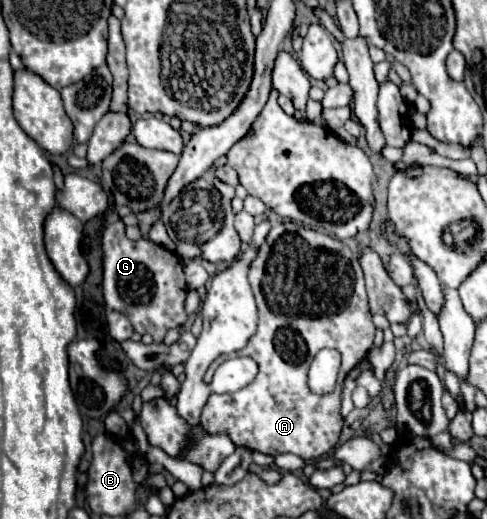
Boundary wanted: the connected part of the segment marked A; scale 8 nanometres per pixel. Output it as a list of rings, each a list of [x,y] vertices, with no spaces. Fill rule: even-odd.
[[[282,222],[272,226],[266,242],[260,246],[258,256],[250,264],[250,286],[258,304],[258,330],[250,342],[232,356],[250,356],[258,362],[260,372],[252,384],[234,394],[210,394],[202,408],[200,424],[210,434],[226,434],[236,446],[258,450],[278,456],[282,452],[298,454],[304,460],[318,460],[326,456],[340,438],[342,414],[340,394],[346,374],[368,354],[374,340],[374,324],[368,310],[366,286],[358,256],[338,238],[320,234],[310,228],[296,226],[294,222]],[[322,348],[336,348],[342,352],[342,368],[336,390],[330,396],[314,396],[306,386],[306,374],[316,352]]]

